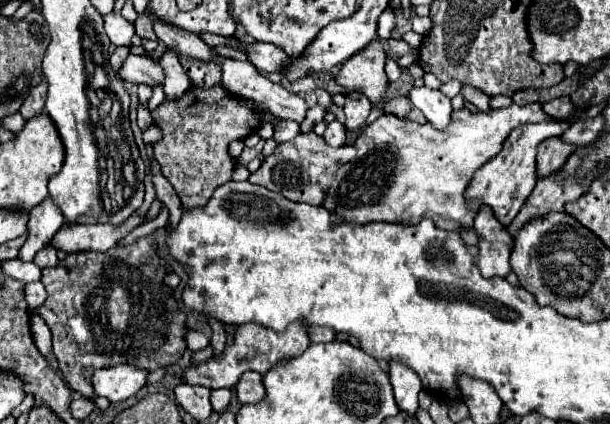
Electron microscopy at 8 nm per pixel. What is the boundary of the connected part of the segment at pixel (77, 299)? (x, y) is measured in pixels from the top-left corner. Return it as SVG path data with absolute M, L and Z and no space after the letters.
M148 235L134 245L112 247L104 253L70 253L54 269L42 269L48 299L32 313L38 313L52 331L64 381L86 399L94 399L90 387L94 369L130 363L154 371L178 363L186 351L186 315L178 309L172 291L162 283L166 263L156 255L156 243L152 243L154 237Z

